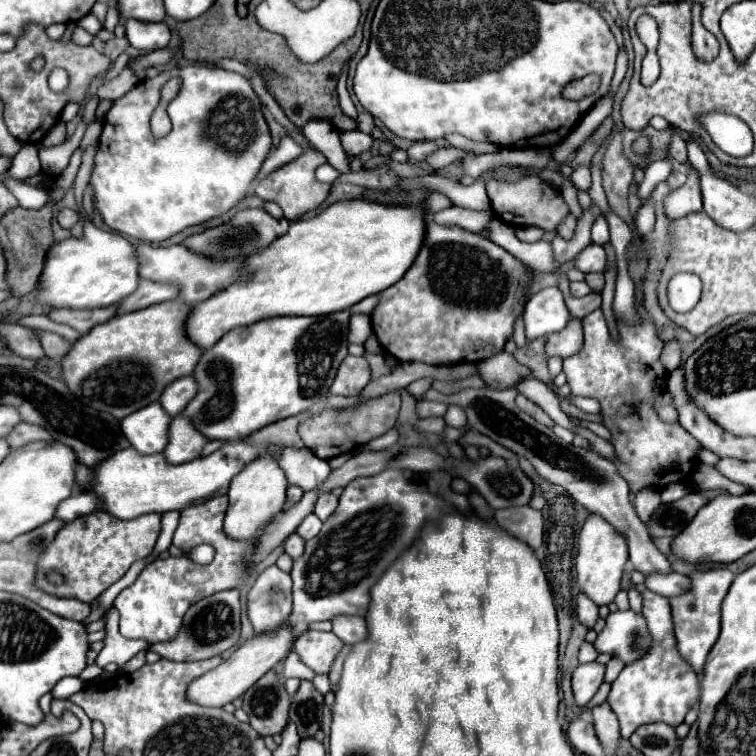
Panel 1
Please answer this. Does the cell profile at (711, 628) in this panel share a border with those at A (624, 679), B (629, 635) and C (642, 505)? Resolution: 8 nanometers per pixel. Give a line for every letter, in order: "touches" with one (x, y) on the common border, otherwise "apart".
A: touches (676, 640)
B: apart
C: apart

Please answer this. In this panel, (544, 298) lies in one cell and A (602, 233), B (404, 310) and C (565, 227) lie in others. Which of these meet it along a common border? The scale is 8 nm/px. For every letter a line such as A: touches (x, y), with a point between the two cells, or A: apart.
A: apart
B: touches (523, 304)
C: apart

